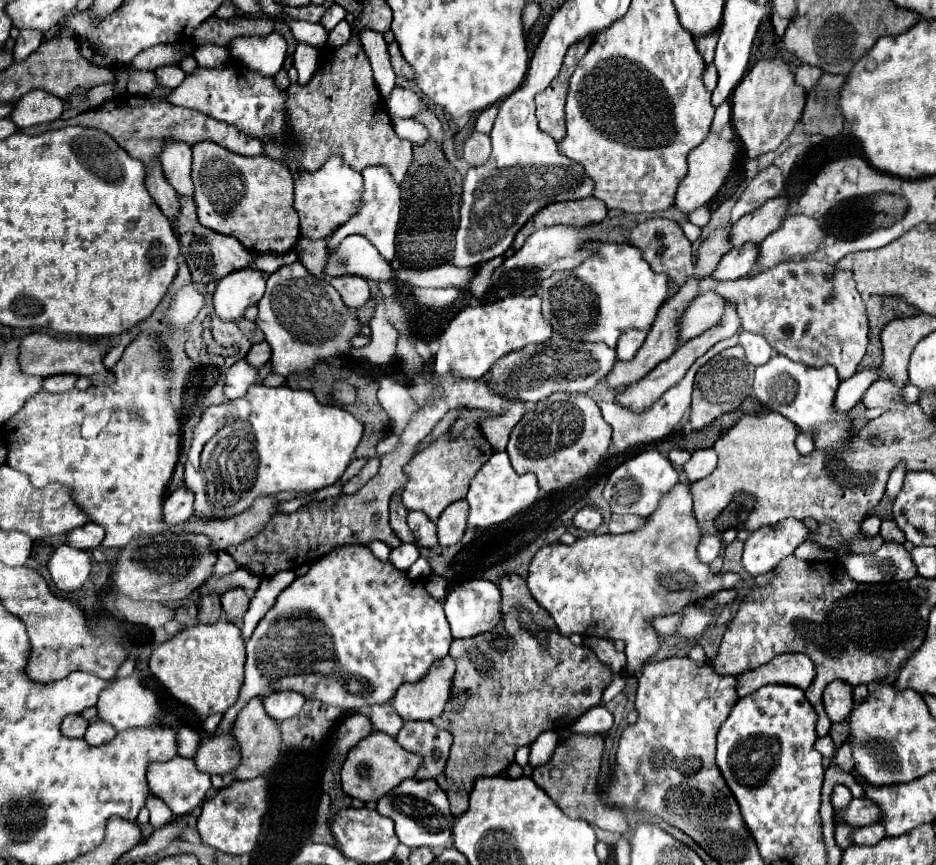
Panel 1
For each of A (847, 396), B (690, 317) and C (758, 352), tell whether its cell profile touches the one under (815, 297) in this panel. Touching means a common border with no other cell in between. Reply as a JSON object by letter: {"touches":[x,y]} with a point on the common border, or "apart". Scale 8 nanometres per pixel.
{"A":{"touches":[851,376]},"B":{"touches":[714,291]},"C":{"touches":[766,340]}}

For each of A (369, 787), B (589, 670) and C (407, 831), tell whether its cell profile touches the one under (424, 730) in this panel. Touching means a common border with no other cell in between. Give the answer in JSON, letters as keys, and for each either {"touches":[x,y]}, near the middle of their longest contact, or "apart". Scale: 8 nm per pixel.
{"A":{"touches":[410,751]},"B":{"touches":[450,747]},"C":{"touches":[423,779]}}

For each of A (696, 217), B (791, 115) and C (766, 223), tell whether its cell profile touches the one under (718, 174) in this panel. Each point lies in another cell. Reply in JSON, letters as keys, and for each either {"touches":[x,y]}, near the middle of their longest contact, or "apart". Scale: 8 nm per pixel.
{"A":{"touches":[696,207]},"B":{"touches":[740,144]},"C":"apart"}

